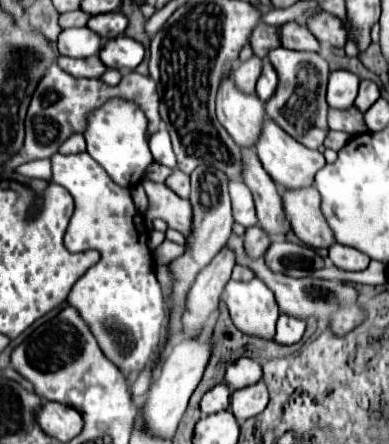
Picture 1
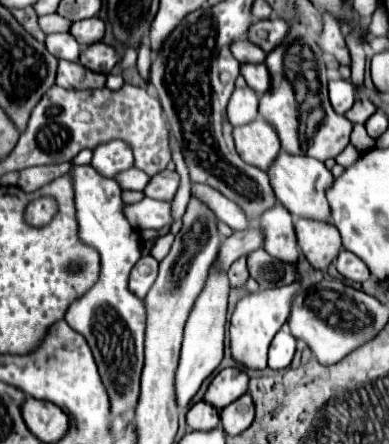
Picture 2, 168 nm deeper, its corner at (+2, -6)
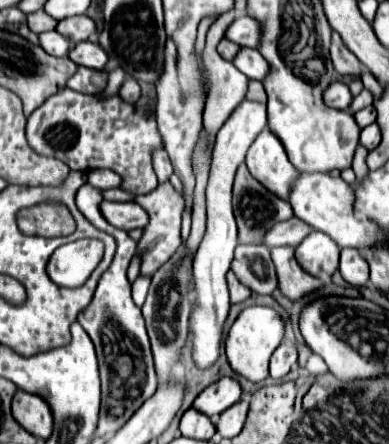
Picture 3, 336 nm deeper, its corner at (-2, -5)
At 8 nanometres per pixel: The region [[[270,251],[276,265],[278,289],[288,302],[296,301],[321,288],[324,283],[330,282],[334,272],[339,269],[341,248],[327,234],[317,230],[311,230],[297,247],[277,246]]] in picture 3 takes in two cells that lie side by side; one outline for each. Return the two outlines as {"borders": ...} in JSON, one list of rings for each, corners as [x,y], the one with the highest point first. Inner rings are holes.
{"borders":[[[[311,230],[295,249],[296,260],[304,271],[325,283],[339,269],[341,248],[324,232]]],[[[277,246],[270,251],[272,260],[276,265],[278,289],[288,302],[310,295],[324,285],[325,282],[322,279],[308,274],[300,266],[296,260],[294,246]]]]}

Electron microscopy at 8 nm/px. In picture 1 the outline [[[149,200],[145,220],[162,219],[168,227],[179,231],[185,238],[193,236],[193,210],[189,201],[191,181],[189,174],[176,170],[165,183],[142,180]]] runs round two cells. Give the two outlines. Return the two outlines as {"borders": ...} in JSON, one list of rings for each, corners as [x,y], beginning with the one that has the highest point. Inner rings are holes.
{"borders":[[[[176,170],[173,176],[169,176],[169,180],[165,181],[165,185],[170,187],[178,197],[189,198],[191,192],[191,181],[189,174]]],[[[142,180],[149,200],[145,220],[162,219],[168,227],[179,231],[185,238],[193,236],[193,210],[189,198],[178,197],[165,183]]]]}

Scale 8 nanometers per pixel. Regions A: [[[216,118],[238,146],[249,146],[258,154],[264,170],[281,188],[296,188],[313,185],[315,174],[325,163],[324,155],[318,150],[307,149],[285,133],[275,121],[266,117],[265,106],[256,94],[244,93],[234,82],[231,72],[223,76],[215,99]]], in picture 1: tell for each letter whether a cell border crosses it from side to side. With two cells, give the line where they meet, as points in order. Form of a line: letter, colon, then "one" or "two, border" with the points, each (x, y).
A: two, border (265, 116), (254, 139), (253, 147)

